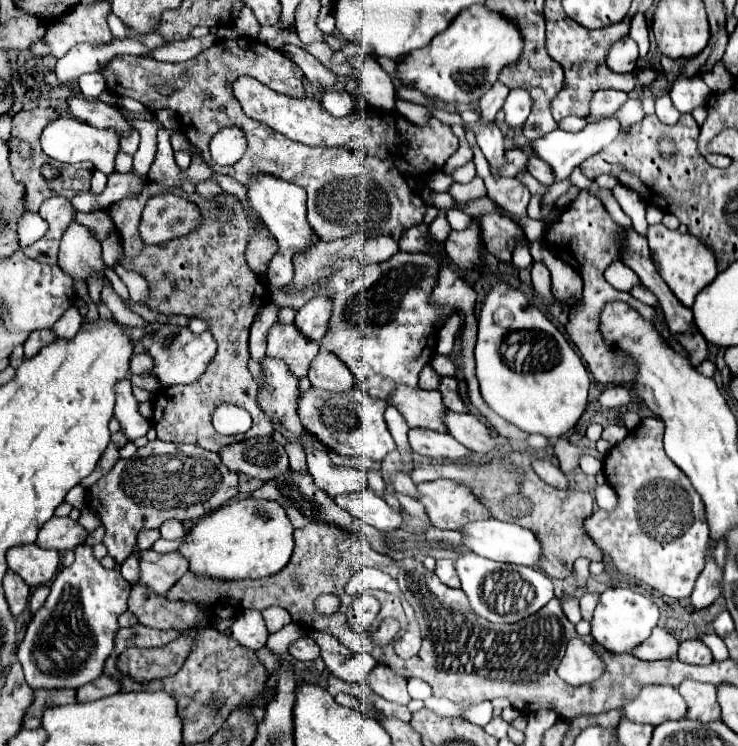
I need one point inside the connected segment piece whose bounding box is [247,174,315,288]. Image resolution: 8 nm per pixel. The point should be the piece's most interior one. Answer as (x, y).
(281, 204)

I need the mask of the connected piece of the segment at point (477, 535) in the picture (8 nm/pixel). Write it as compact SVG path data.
M479 520L479 522L469 522L461 530L465 544L479 556L495 560L495 562L507 562L507 564L519 564L519 566L529 566L529 568L539 568L539 558L541 558L541 544L539 538L517 524L509 522L499 522L499 520Z

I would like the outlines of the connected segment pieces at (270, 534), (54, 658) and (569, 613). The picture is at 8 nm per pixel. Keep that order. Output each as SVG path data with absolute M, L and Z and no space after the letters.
M245 498L203 516L179 552L189 560L191 572L209 578L245 580L267 578L287 566L293 552L293 526L277 502Z
M79 546L73 552L75 562L55 576L49 598L31 618L27 634L17 648L25 682L33 690L77 690L99 678L105 660L115 648L115 632L119 630L117 618L127 610L131 584L119 570L105 570L95 560L91 546Z
M563 594L561 598L561 608L563 608L563 612L565 612L565 616L569 618L569 622L573 622L573 624L577 624L579 620L581 620L581 614L577 612L577 606L579 606L579 600L575 598L575 596L571 596L571 594Z

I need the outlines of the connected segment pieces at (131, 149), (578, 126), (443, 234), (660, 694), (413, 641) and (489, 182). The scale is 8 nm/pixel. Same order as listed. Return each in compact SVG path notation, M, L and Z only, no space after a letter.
M133 130L127 138L121 140L121 150L127 154L135 154L137 146L139 146L139 132L137 130Z
M567 116L559 122L559 128L567 130L567 132L579 132L585 126L587 126L587 118L575 118L575 116Z
M441 210L439 212L439 216L437 216L437 220L429 226L429 230L431 230L431 238L433 240L445 240L447 238L447 232L451 232L451 228L449 228L449 222L445 220L445 212Z
M647 686L637 698L629 700L623 710L631 722L659 726L667 720L683 720L687 706L673 686Z
M411 622L409 630L407 630L407 632L403 634L403 638L399 638L399 642L397 642L397 652L401 654L401 658L409 658L409 654L415 656L415 654L419 652L419 644L421 644L419 628L417 628L417 624Z
M477 145L469 146L474 154L473 162L476 174L483 178L485 186L487 186L487 196L491 200L495 200L499 206L503 206L503 210L509 210L517 216L525 216L527 204L531 198L529 190L517 178L493 178L480 148Z

